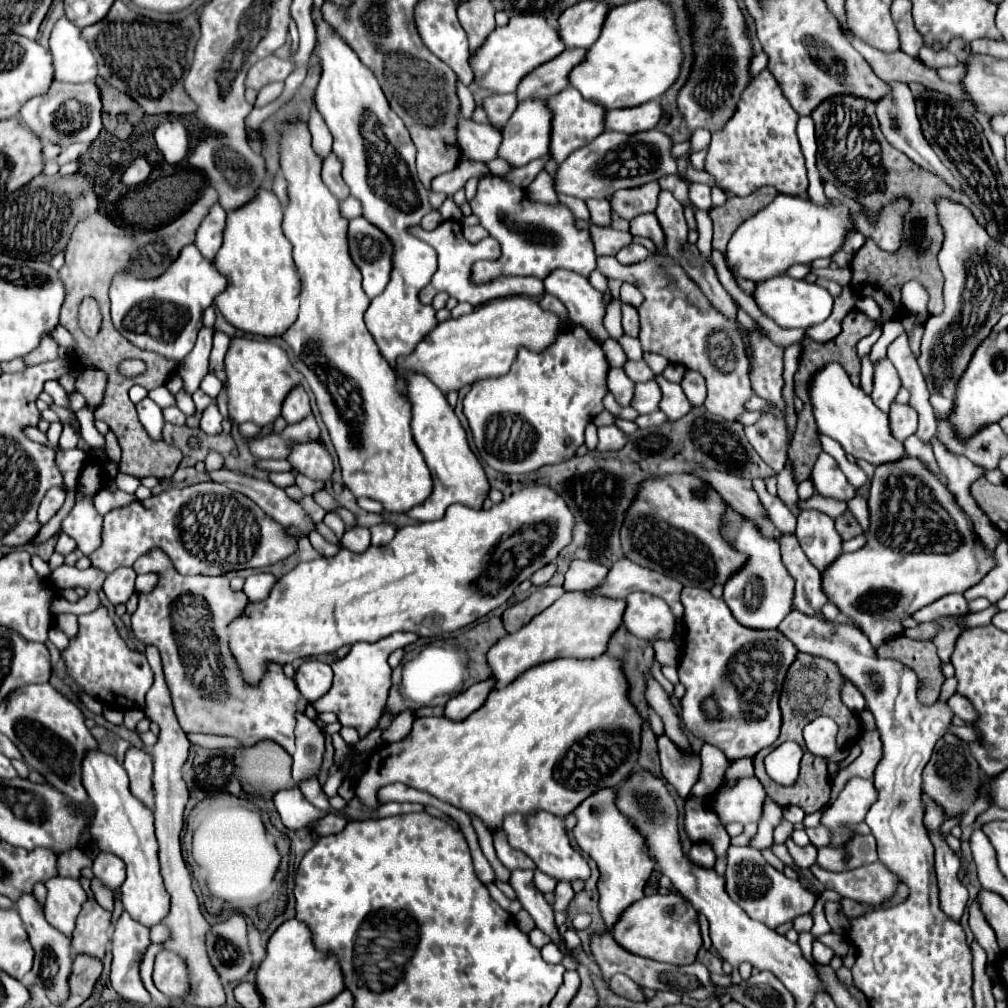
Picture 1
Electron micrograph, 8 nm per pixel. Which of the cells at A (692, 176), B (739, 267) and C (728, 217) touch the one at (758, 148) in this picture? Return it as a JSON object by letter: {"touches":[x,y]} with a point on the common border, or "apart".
{"A":{"touches":[711,176]},"B":{"touches":[792,195]},"C":{"touches":[759,188]}}

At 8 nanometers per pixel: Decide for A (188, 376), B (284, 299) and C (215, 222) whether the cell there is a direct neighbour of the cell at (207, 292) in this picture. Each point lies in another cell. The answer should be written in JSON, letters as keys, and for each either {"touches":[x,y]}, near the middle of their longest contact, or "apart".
{"A":{"touches":[193,346]},"B":{"touches":[226,277]},"C":{"touches":[201,252]}}

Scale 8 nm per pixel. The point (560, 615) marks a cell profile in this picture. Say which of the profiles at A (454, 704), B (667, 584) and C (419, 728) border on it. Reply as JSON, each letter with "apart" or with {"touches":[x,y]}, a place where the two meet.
{"A":{"touches":[495,680]},"B":{"touches":[607,596]},"C":{"touches":[549,660]}}

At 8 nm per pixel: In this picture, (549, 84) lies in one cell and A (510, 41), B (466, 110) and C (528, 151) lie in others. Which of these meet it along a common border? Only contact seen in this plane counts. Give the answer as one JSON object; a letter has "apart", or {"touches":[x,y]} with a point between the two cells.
{"A":{"touches":[536,68]},"B":"apart","C":{"touches":[533,98]}}

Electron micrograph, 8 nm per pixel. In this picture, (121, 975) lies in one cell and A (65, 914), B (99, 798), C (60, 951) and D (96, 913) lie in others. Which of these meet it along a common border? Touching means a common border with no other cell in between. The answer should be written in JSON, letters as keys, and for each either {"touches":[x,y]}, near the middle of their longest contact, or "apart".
{"A":"apart","B":{"touches":[136,920]},"C":"apart","D":{"touches":[110,937]}}

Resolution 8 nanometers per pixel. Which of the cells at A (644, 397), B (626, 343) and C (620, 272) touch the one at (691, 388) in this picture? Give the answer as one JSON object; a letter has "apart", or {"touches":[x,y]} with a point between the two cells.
{"A":"apart","B":"apart","C":{"touches":[704,382]}}

